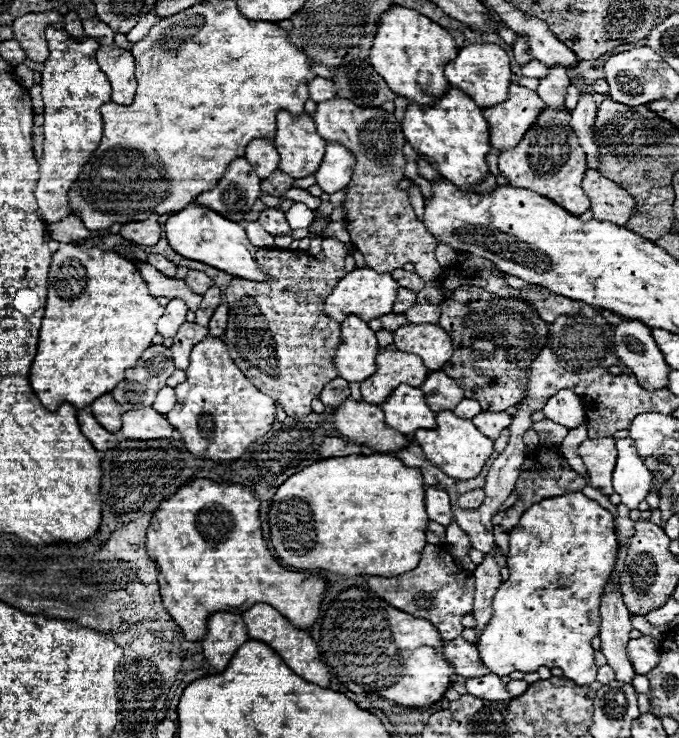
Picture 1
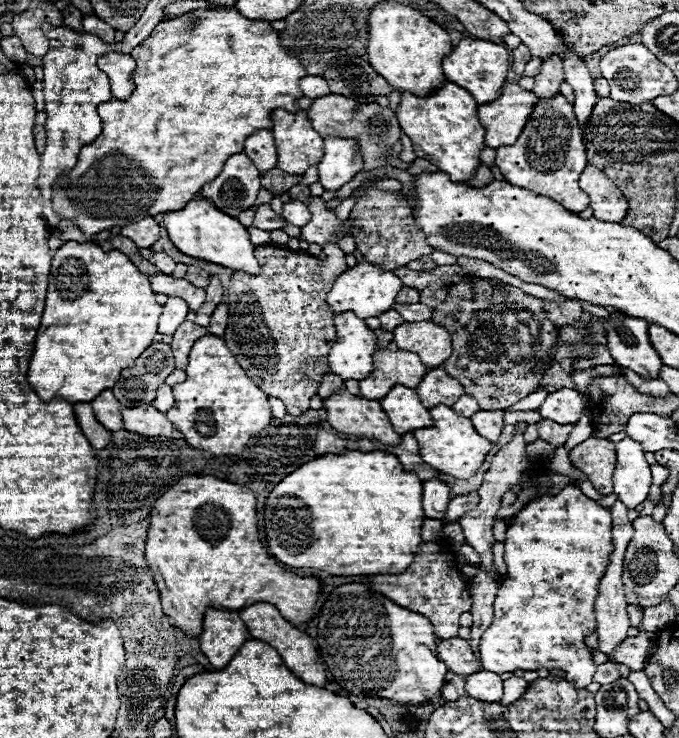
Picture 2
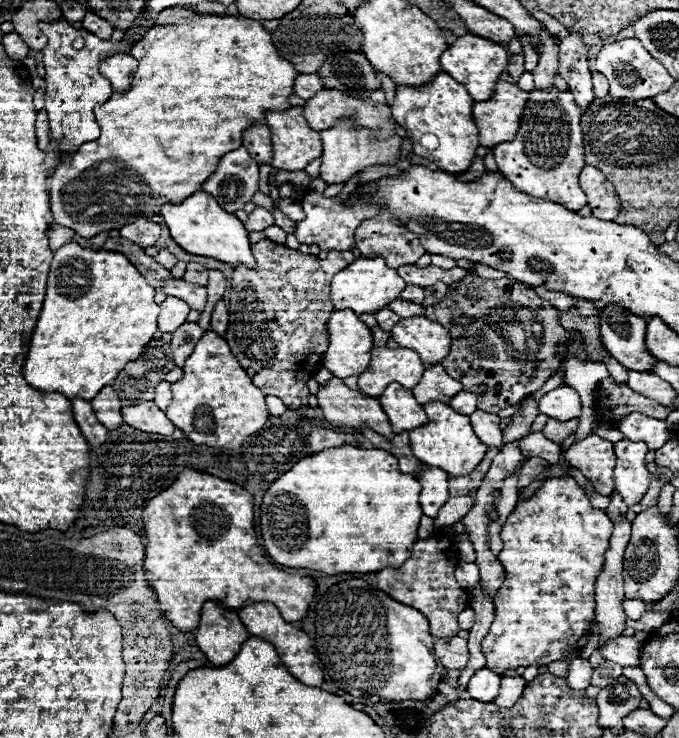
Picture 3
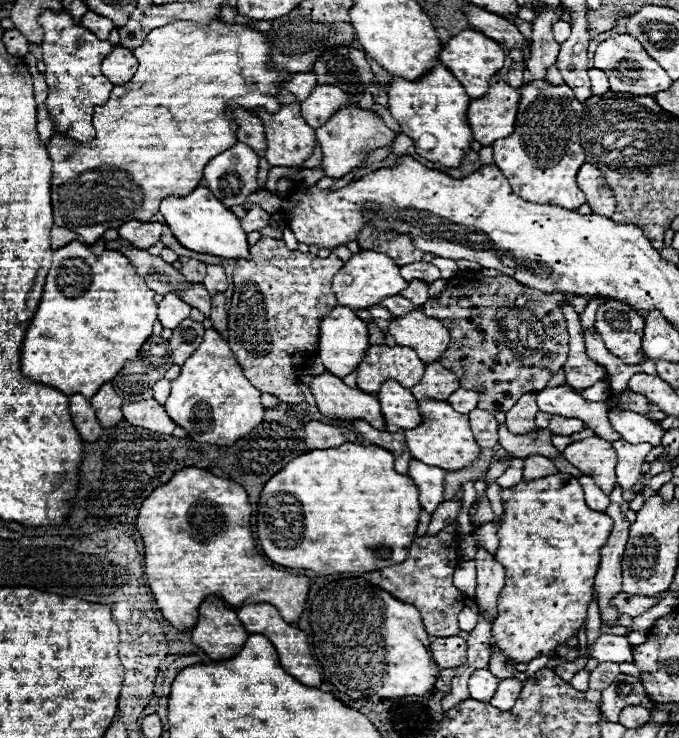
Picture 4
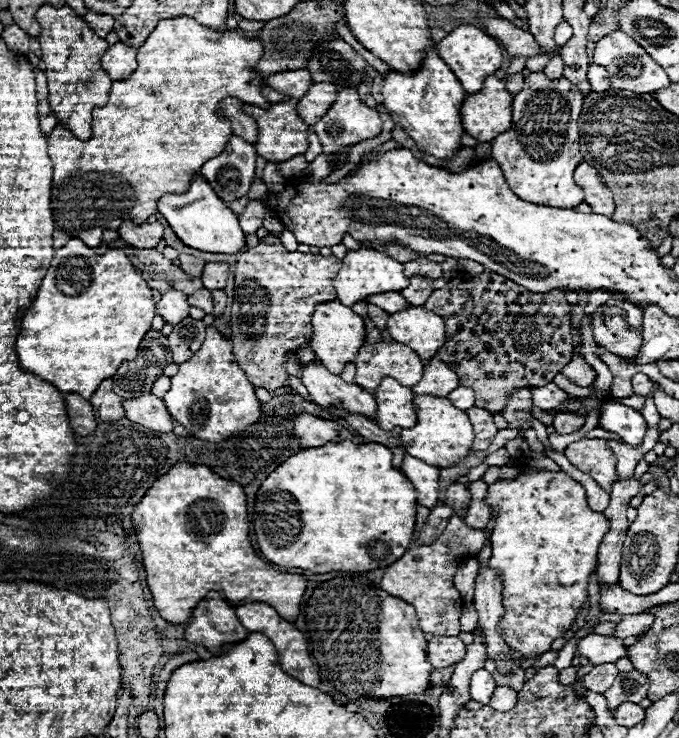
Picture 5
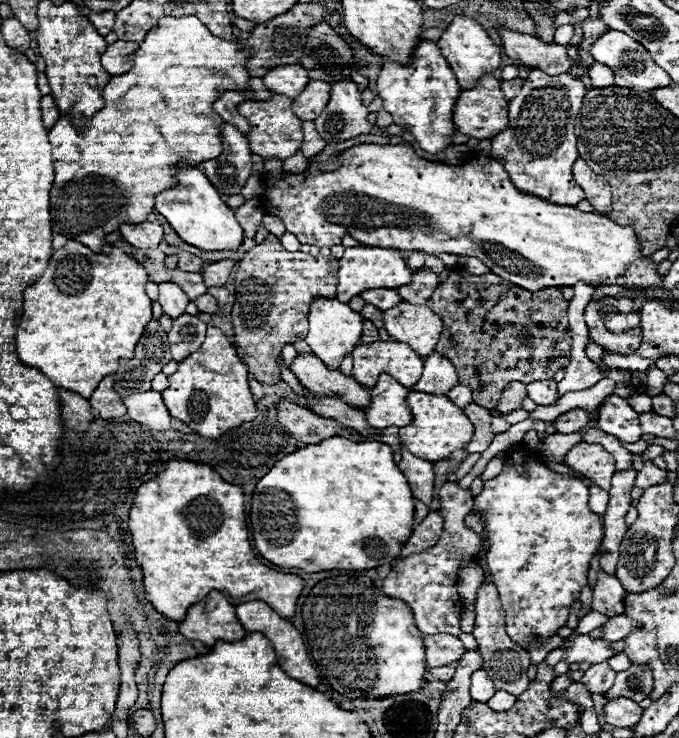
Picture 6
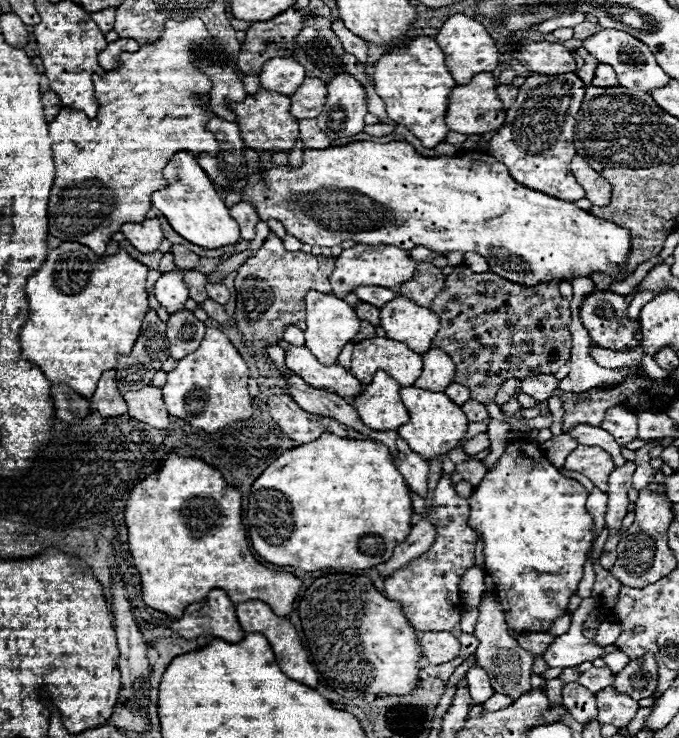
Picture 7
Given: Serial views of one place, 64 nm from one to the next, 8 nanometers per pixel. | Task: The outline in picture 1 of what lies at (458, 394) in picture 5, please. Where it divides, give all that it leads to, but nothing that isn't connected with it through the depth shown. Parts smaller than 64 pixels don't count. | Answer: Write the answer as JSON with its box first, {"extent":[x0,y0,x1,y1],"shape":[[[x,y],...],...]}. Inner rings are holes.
{"extent":[454,398,480,420],"shape":[[[464,398],[456,408],[454,408],[454,414],[456,416],[460,416],[460,418],[468,418],[468,420],[472,420],[474,416],[478,416],[480,414],[480,404],[476,402],[476,400],[468,400],[468,398]]]}

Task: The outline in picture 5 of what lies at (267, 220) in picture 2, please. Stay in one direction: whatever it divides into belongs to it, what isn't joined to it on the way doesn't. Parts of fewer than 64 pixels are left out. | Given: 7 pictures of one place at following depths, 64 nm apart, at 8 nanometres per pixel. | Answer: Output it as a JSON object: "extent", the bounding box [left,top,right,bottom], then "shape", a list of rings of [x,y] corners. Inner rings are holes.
{"extent":[240,200,266,234],"shape":[[[252,200],[246,206],[244,214],[240,214],[240,226],[242,226],[244,234],[254,234],[258,228],[262,228],[264,216],[266,216],[266,208],[260,202]]]}

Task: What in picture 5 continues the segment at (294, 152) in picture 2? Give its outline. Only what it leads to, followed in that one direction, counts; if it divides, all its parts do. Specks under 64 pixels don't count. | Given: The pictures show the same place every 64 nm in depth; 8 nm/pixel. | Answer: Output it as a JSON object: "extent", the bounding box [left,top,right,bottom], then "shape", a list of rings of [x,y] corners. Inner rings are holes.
{"extent":[242,98,308,164],"shape":[[[290,98],[286,102],[276,102],[268,110],[252,106],[252,104],[244,104],[242,108],[244,108],[244,112],[248,112],[250,116],[256,118],[256,124],[258,124],[256,152],[260,156],[264,156],[268,162],[282,164],[282,162],[292,160],[298,154],[306,154],[306,150],[308,150],[308,124],[298,116],[294,98]]]}

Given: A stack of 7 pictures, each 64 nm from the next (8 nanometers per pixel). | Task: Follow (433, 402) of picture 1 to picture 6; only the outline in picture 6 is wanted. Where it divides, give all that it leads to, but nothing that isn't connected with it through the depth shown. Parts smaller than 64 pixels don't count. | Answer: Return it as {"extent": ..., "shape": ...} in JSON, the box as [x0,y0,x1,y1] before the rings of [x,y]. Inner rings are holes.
{"extent":[416,352,458,394],"shape":[[[432,352],[428,358],[424,358],[424,372],[422,378],[416,382],[416,392],[432,392],[432,394],[446,394],[448,388],[458,384],[456,368],[450,360],[440,356],[438,352]]]}

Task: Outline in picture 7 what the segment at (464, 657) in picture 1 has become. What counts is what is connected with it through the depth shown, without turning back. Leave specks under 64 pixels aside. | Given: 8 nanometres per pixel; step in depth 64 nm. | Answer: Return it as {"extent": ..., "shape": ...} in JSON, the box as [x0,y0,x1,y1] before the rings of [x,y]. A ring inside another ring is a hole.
{"extent":[418,632,462,664],"shape":[[[418,632],[418,642],[422,646],[422,656],[428,664],[444,664],[462,654],[460,642],[448,632]]]}

